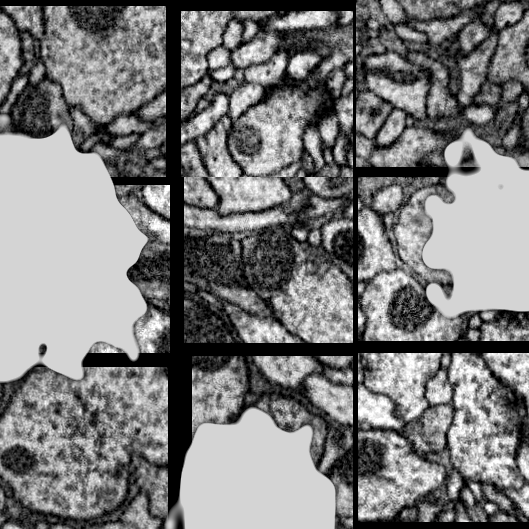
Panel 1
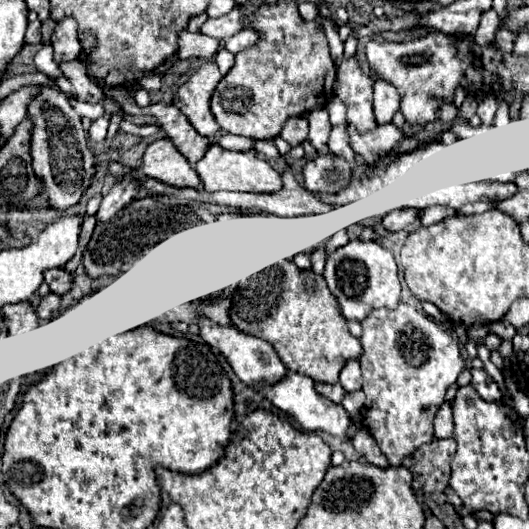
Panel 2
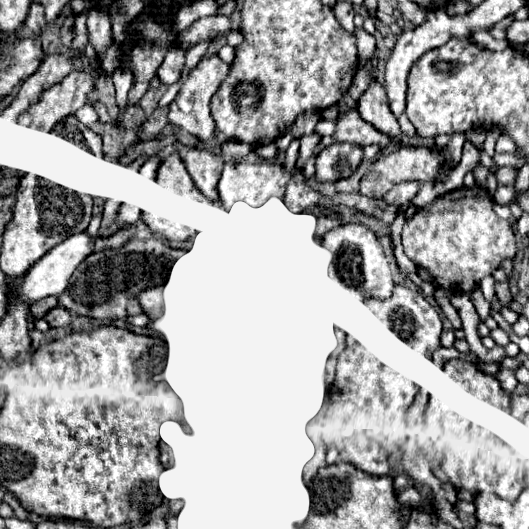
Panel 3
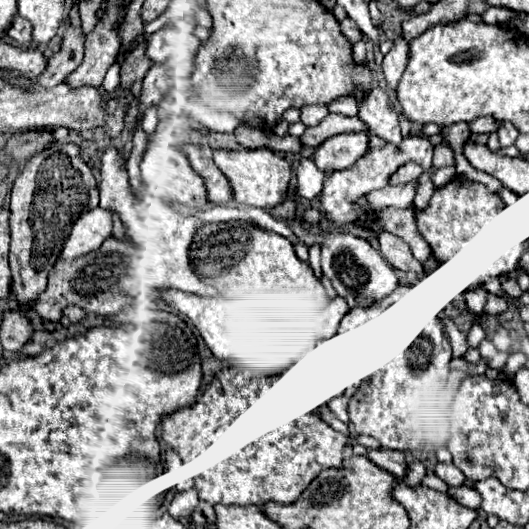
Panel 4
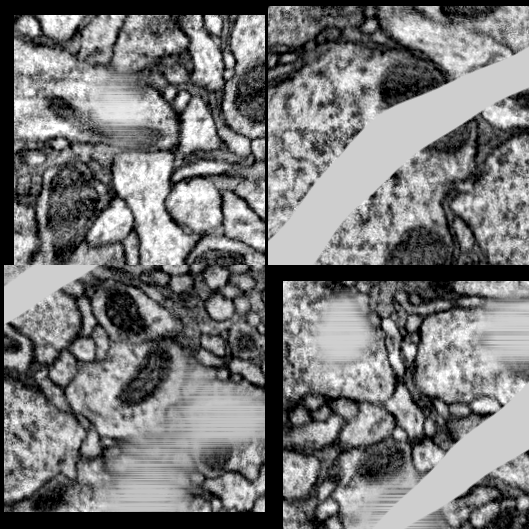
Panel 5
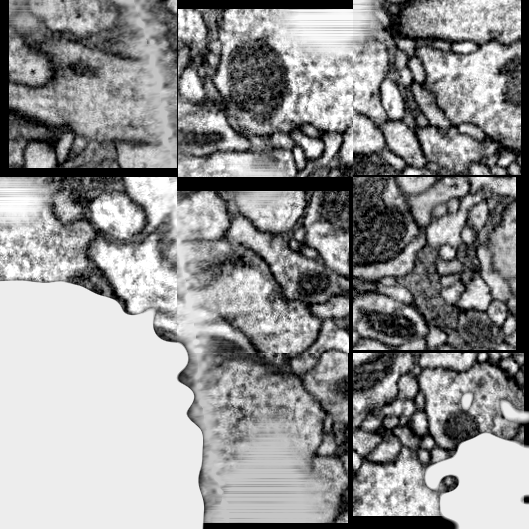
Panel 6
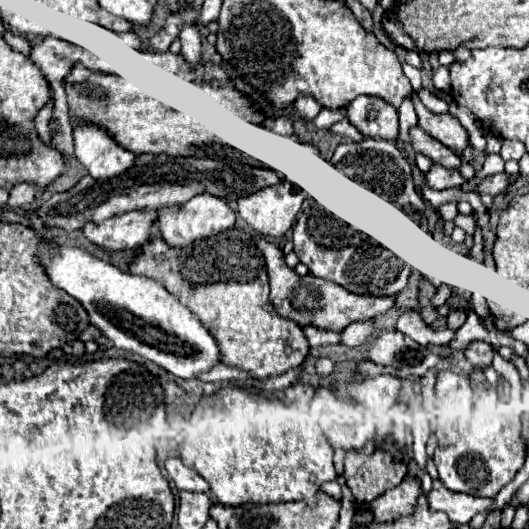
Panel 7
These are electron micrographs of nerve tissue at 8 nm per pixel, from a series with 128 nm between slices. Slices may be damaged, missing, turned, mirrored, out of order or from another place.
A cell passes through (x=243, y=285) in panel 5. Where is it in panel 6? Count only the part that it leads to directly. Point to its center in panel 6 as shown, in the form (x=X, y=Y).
(x=443, y=267)

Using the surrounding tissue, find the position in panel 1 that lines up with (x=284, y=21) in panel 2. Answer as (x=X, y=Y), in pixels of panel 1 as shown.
(x=296, y=52)

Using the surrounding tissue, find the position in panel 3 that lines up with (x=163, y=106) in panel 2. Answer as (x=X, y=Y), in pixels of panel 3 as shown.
(x=170, y=115)

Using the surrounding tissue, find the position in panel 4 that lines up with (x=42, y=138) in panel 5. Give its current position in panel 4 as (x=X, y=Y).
(x=27, y=133)

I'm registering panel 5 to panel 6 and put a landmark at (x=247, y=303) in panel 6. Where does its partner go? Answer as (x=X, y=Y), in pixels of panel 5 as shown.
(x=510, y=25)

